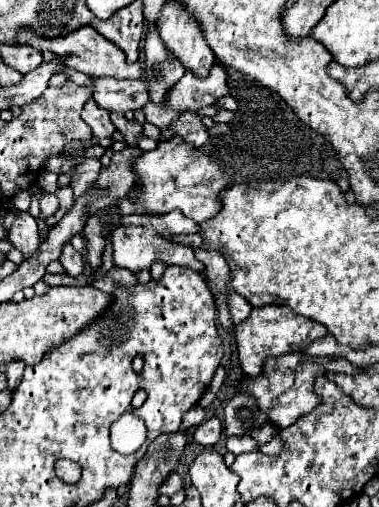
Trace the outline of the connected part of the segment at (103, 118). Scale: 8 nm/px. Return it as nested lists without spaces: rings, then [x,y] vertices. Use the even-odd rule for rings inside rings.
[[[88,99],[82,111],[82,119],[90,125],[94,139],[104,139],[114,133],[114,125],[110,121],[110,111],[102,111],[94,99]]]

